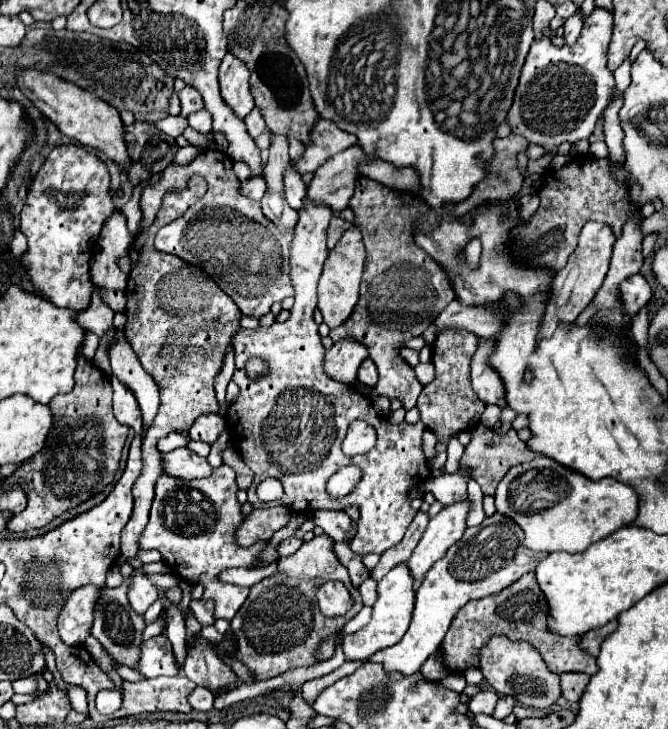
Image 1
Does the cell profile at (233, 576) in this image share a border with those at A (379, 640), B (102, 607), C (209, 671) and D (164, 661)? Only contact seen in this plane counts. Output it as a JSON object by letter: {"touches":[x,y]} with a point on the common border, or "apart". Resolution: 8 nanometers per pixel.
{"A":"apart","B":"apart","C":"apart","D":"apart"}

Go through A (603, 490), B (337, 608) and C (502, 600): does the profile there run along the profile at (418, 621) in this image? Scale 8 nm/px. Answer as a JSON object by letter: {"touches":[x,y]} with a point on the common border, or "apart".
{"A":{"touches":[523,533]},"B":"apart","C":{"touches":[477,599]}}

